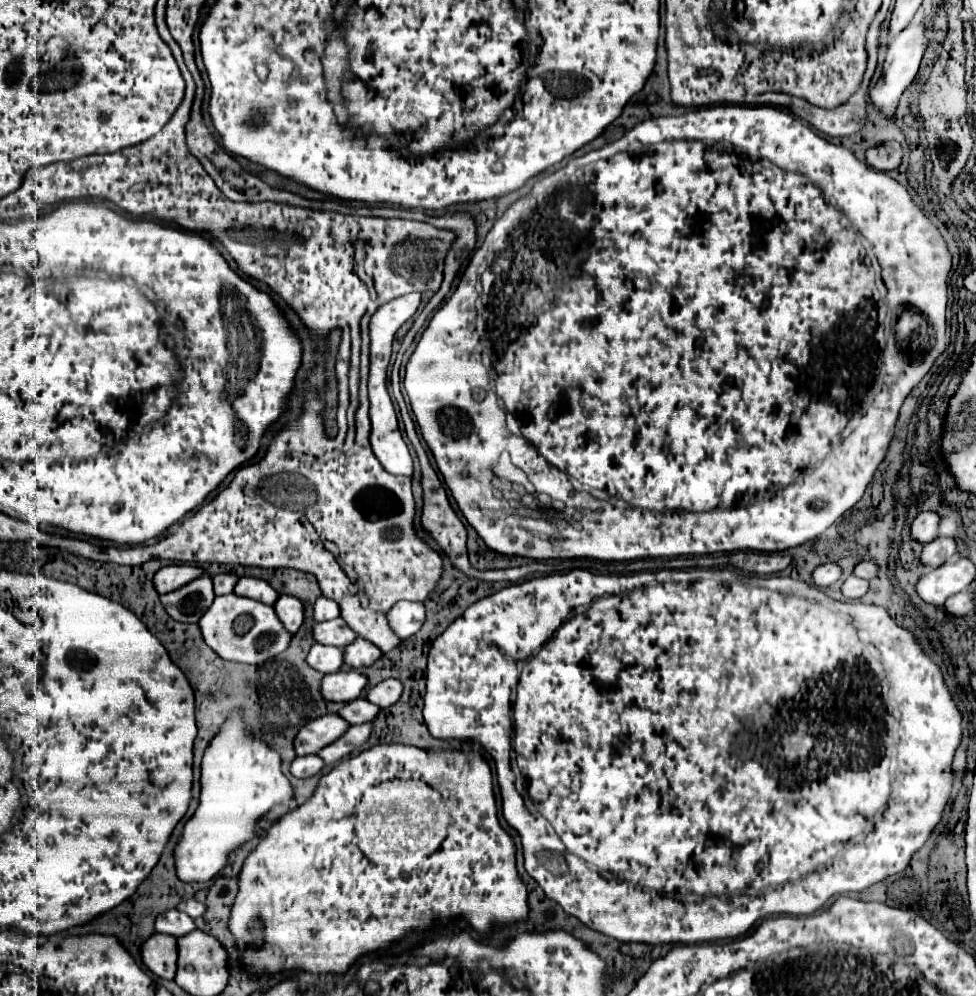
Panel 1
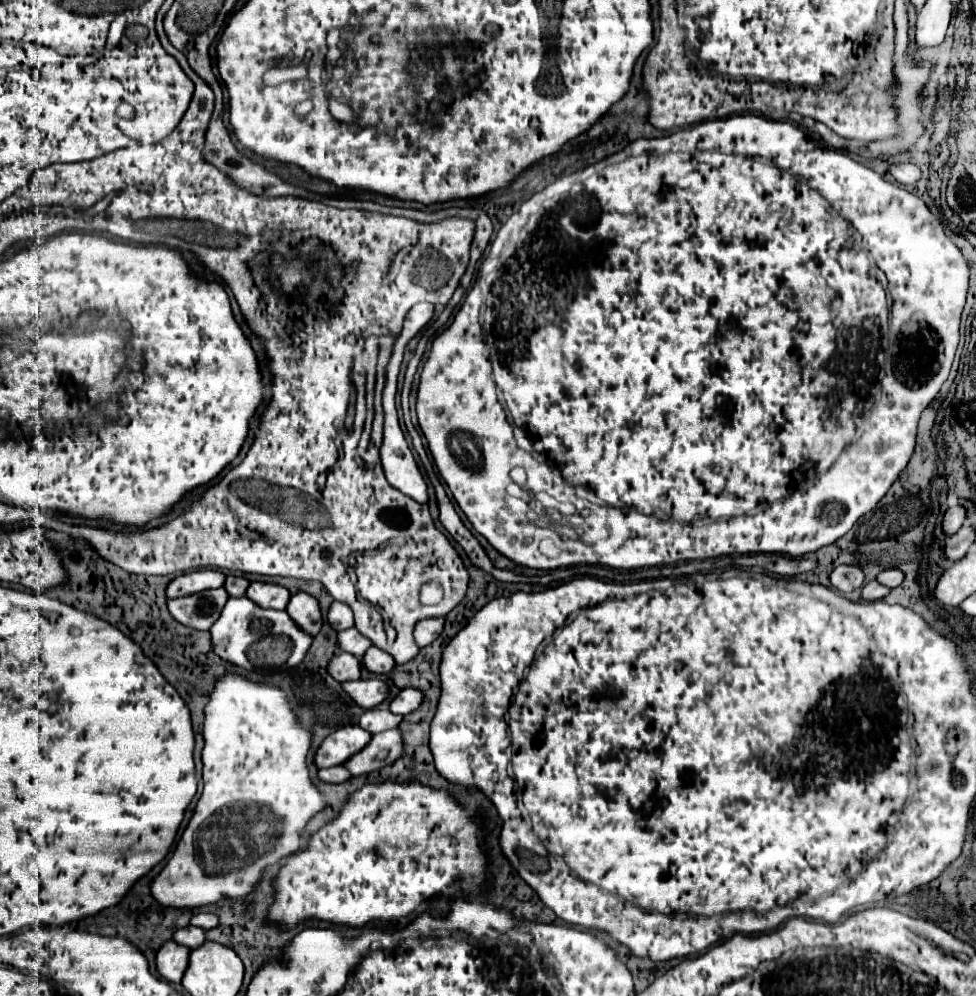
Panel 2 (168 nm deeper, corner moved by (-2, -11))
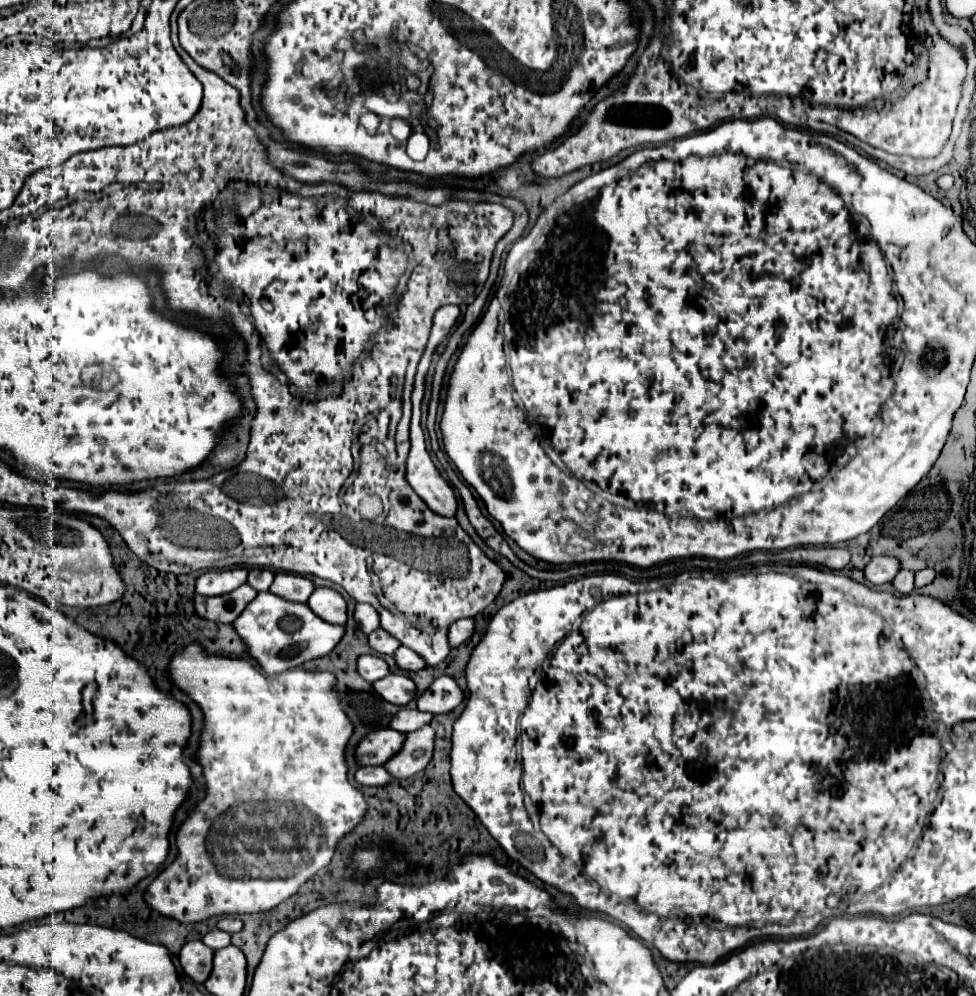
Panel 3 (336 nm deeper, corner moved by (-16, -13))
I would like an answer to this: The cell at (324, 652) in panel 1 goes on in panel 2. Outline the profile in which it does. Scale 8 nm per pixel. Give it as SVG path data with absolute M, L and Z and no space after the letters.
M342 652L334 658L330 658L326 672L338 682L346 682L346 680L358 680L362 676L362 666L360 666L360 660L356 656Z

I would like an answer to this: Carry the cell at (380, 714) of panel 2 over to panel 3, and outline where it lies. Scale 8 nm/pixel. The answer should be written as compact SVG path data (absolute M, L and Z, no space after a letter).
M402 708L390 722L390 728L398 730L398 732L414 732L426 724L430 724L430 720L434 718L434 714L430 712L420 712L420 710L408 710L408 708Z

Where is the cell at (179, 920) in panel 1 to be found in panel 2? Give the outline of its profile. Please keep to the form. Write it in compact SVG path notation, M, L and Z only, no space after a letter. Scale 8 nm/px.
M188 926L188 928L180 928L174 932L172 940L176 944L182 944L186 948L198 948L204 942L204 930L196 928L196 926Z

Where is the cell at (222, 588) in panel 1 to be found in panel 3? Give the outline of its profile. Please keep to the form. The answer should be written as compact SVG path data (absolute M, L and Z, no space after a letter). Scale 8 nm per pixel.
M250 568L250 574L248 574L248 584L252 588L256 588L258 592L262 590L268 590L270 584L274 580L274 572L268 570L268 568Z

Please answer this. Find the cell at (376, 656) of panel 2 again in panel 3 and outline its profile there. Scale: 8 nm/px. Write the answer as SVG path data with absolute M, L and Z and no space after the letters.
M400 646L400 648L396 650L394 658L396 658L398 666L400 666L402 670L408 670L408 672L410 672L410 670L422 670L422 668L426 668L424 658L418 656L414 650L410 650L410 648L406 648L406 646Z

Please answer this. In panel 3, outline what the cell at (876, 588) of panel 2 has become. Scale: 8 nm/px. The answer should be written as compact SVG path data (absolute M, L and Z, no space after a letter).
M900 570L898 576L894 578L894 586L896 590L900 590L902 594L910 594L914 590L914 572L910 570Z

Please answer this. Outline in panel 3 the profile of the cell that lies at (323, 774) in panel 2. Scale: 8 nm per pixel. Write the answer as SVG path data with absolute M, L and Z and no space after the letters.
M364 766L356 772L356 782L364 786L386 786L394 782L394 778L384 766Z

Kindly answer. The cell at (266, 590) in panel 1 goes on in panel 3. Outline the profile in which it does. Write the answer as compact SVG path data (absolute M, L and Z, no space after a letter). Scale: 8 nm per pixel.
M282 572L282 574L276 574L270 586L270 592L276 596L284 596L286 600L292 600L292 602L306 602L314 592L314 584L306 576L294 576L294 574Z

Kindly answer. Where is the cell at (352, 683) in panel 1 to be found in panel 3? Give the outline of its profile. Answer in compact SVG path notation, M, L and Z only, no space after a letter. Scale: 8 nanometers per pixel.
M388 674L386 678L372 684L374 690L388 702L406 706L416 696L416 684L402 674Z

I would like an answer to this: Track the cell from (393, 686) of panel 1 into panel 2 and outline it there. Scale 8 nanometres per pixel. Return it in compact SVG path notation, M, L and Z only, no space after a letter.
M404 688L404 690L390 702L388 710L394 712L394 714L404 716L404 714L410 714L412 710L416 710L416 708L420 706L420 702L422 702L422 692L420 692L420 690Z

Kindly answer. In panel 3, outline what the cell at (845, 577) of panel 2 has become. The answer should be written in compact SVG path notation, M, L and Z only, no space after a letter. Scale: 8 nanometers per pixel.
M876 556L866 566L866 578L872 584L884 584L894 580L894 576L900 572L900 558L896 556Z

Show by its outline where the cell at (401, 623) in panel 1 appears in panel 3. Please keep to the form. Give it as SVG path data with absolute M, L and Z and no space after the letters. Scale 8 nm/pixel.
M466 618L466 620L458 620L458 622L454 622L452 628L450 628L450 634L448 634L452 648L456 648L456 646L460 646L462 642L470 640L472 634L474 634L474 620L472 620L472 618Z

